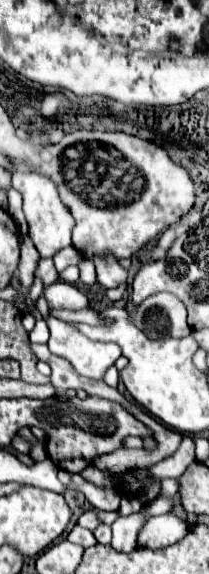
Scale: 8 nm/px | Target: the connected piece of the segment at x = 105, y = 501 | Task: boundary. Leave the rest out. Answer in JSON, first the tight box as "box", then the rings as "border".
{"box":[68,473,120,511],"border":[[[68,473],[68,475],[70,475],[70,481],[76,483],[78,491],[84,493],[84,497],[88,499],[92,507],[102,509],[102,511],[116,511],[120,507],[120,495],[114,493],[114,489],[100,489],[88,481],[84,481],[82,485],[82,477],[78,473]]]}

